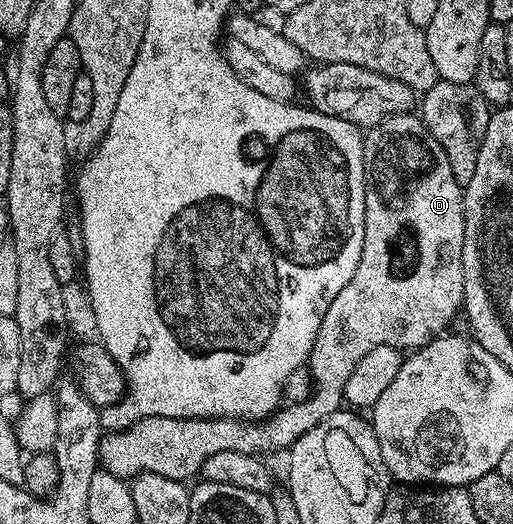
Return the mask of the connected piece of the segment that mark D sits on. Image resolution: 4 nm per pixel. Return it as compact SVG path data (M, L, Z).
M419 115L391 116L383 120L378 126L367 129L364 136L364 201L366 202L366 210L364 211L362 258L358 258L358 270L354 270L354 278L350 278L350 282L346 282L346 286L342 286L342 290L338 290L338 298L334 298L334 302L330 302L326 314L321 319L318 338L314 338L314 346L312 347L311 354L308 356L306 365L309 374L312 376L313 386L309 397L297 404L285 403L265 420L235 420L234 418L210 418L209 420L206 418L182 418L179 420L178 418L170 418L169 416L147 416L141 420L135 420L126 430L107 433L101 439L98 464L103 471L125 478L149 472L150 474L162 474L166 478L188 482L191 481L190 478L192 475L195 477L199 473L200 467L206 462L206 458L210 458L214 454L219 454L225 450L238 450L242 454L259 457L263 457L265 455L264 452L281 451L280 453L283 453L285 450L291 448L294 442L298 442L298 438L302 438L302 434L314 430L314 426L318 426L318 422L330 418L330 414L341 411L342 405L345 403L344 391L346 390L346 382L350 382L350 374L354 374L354 366L358 366L358 362L362 362L362 358L366 358L366 354L370 354L370 350L374 350L374 346L394 346L401 350L423 348L433 338L441 335L447 329L444 327L456 315L458 317L461 315L464 307L464 275L462 274L464 190L461 184L454 178L454 173L450 171L450 162L446 159L446 150L442 150L442 146L438 146L434 134L430 134L430 130Z

